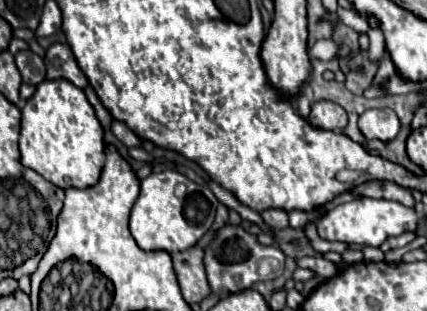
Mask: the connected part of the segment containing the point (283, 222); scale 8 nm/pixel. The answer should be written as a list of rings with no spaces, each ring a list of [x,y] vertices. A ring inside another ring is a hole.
[[[264,209],[260,215],[270,227],[288,227],[288,215],[284,209]]]

